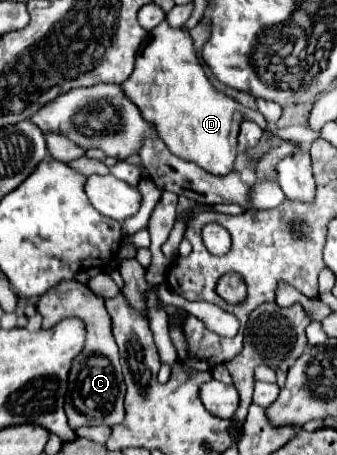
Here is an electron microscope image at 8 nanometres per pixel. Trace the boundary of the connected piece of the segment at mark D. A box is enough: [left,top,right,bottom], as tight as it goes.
[120,22,268,176]

